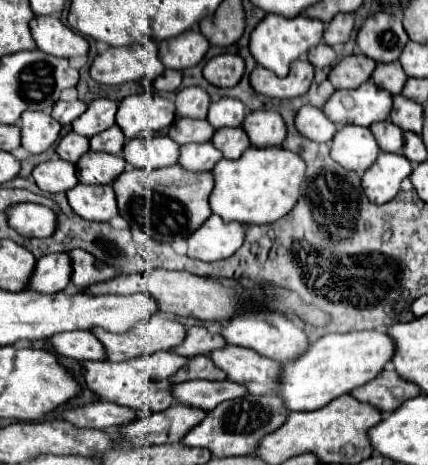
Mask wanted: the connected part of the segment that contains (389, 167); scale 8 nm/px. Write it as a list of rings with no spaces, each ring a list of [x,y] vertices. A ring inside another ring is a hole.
[[[380,153],[378,159],[362,175],[362,189],[366,197],[376,203],[388,203],[400,191],[402,179],[412,173],[412,165],[404,155]]]

